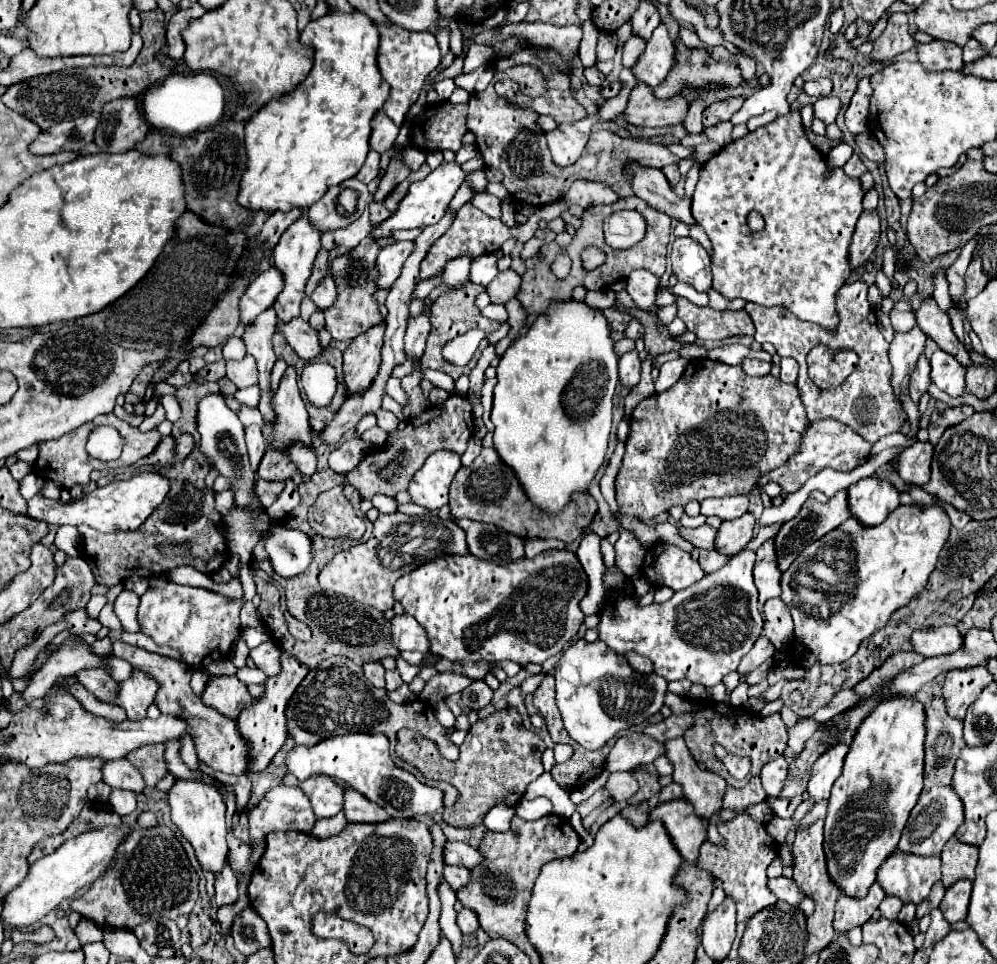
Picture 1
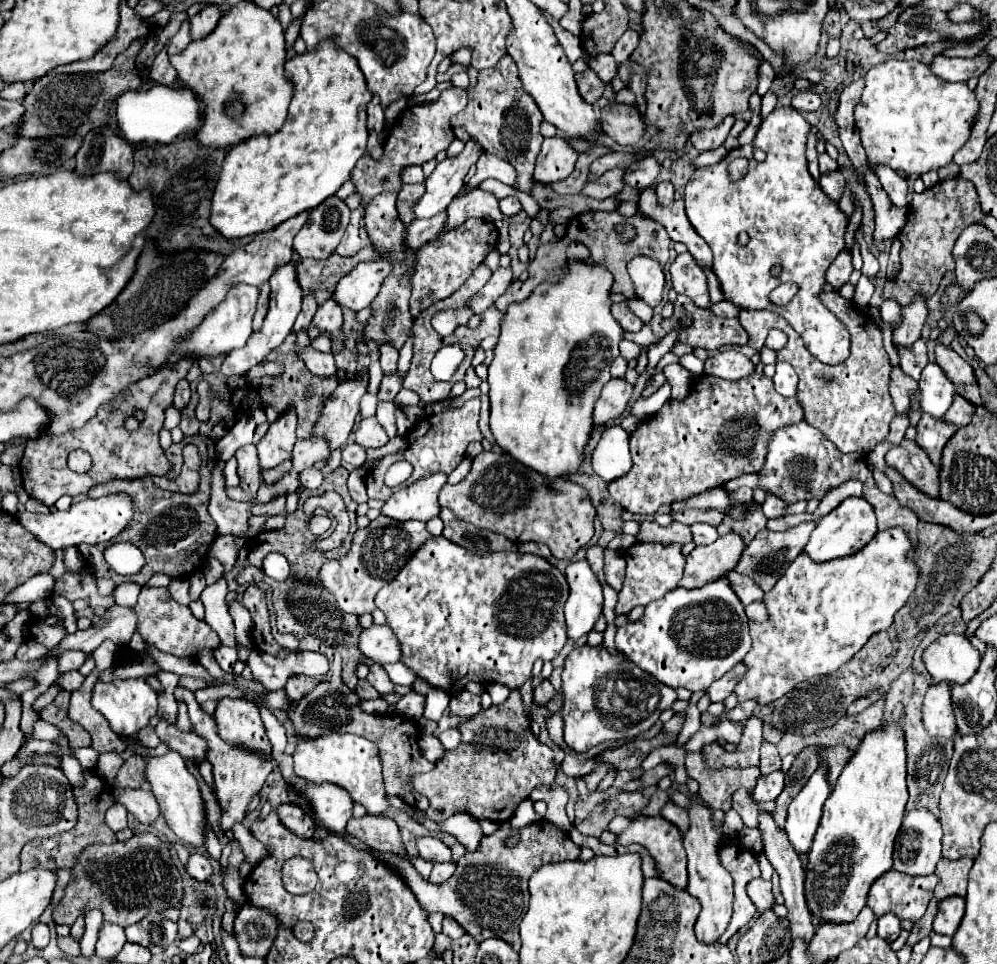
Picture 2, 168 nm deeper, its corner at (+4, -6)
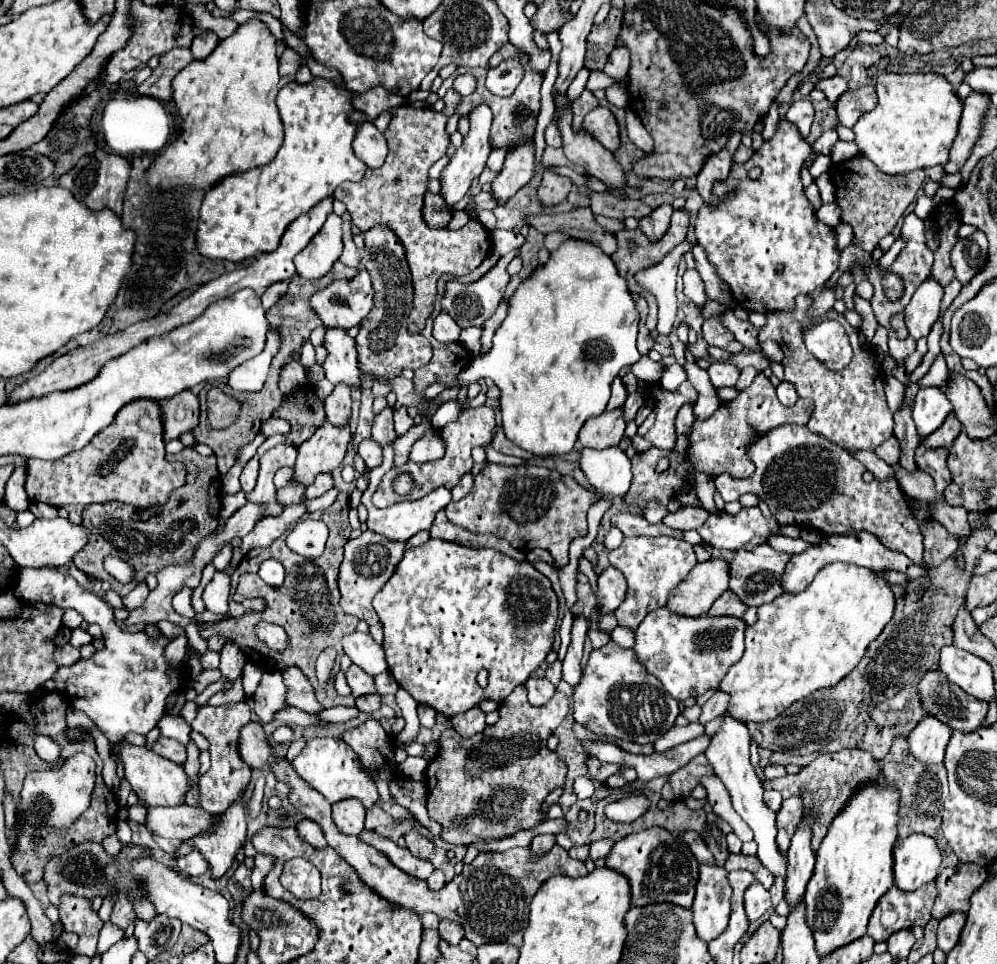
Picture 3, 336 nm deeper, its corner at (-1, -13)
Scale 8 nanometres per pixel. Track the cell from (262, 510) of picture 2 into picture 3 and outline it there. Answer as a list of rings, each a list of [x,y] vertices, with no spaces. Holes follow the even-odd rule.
[[[304,503],[286,507],[278,517],[264,517],[256,523],[256,527],[242,537],[242,551],[250,551],[254,547],[268,547],[274,539],[284,535],[294,521],[298,521],[306,513]]]

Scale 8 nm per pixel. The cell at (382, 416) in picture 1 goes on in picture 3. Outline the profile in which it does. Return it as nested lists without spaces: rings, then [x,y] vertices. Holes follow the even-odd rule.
[[[372,437],[360,441],[360,445],[358,445],[356,451],[364,459],[364,463],[366,463],[368,469],[374,469],[374,467],[378,467],[382,463],[382,447]]]

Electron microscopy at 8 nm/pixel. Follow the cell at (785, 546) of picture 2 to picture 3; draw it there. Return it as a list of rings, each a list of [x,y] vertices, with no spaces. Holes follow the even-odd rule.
[[[768,543],[758,545],[758,549],[752,551],[742,549],[742,553],[736,553],[736,557],[730,561],[730,591],[734,591],[748,607],[760,607],[774,601],[778,595],[784,593],[780,579],[790,557],[790,553],[778,553]]]

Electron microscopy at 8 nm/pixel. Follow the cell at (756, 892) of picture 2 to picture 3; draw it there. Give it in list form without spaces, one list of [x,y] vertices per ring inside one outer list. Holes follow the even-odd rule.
[[[752,883],[744,893],[744,907],[750,921],[760,919],[772,907],[768,889],[764,889],[762,883]]]

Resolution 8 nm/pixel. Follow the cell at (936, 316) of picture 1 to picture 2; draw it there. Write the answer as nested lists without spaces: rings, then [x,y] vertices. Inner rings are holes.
[[[937,344],[935,346],[935,362],[945,372],[945,376],[953,382],[955,392],[959,396],[969,400],[973,406],[981,406],[981,396],[979,396],[977,378],[973,374],[973,368],[959,354],[949,350],[949,346]]]

